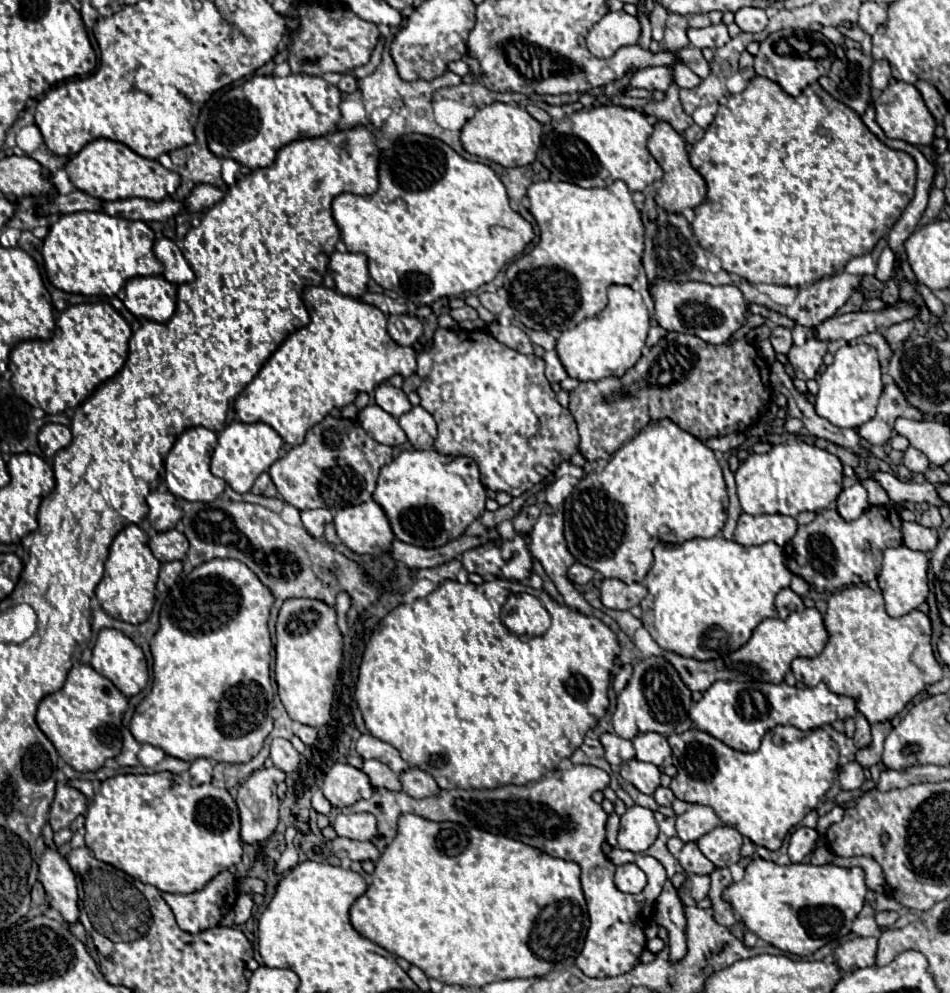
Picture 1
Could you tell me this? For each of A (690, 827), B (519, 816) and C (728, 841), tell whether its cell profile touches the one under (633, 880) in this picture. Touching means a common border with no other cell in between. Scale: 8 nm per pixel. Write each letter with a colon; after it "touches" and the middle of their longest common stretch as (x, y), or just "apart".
A: apart
B: touches (625, 891)
C: apart

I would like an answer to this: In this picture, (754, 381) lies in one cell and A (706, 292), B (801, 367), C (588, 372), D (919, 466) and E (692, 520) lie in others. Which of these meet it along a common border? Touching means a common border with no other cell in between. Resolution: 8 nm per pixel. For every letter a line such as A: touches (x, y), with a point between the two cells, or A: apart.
A: touches (698, 337)
B: apart
C: touches (615, 376)
D: apart
E: touches (658, 419)

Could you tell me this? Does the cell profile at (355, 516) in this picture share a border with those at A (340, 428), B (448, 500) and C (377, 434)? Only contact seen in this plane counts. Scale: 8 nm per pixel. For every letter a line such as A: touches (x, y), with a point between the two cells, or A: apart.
A: touches (352, 505)
B: touches (385, 515)
C: apart

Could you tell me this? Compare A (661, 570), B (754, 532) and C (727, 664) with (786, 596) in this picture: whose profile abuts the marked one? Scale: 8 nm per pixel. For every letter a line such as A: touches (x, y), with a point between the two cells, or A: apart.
A: touches (774, 600)
B: apart
C: touches (791, 613)

